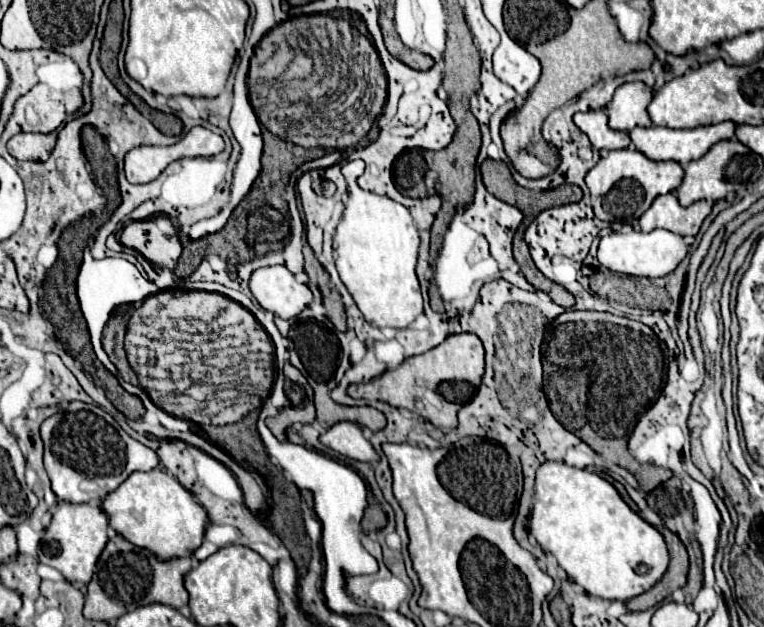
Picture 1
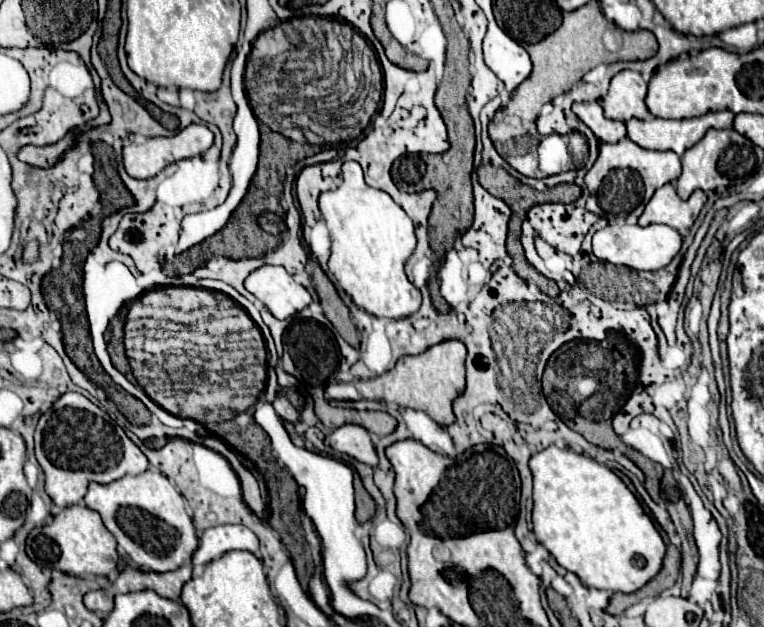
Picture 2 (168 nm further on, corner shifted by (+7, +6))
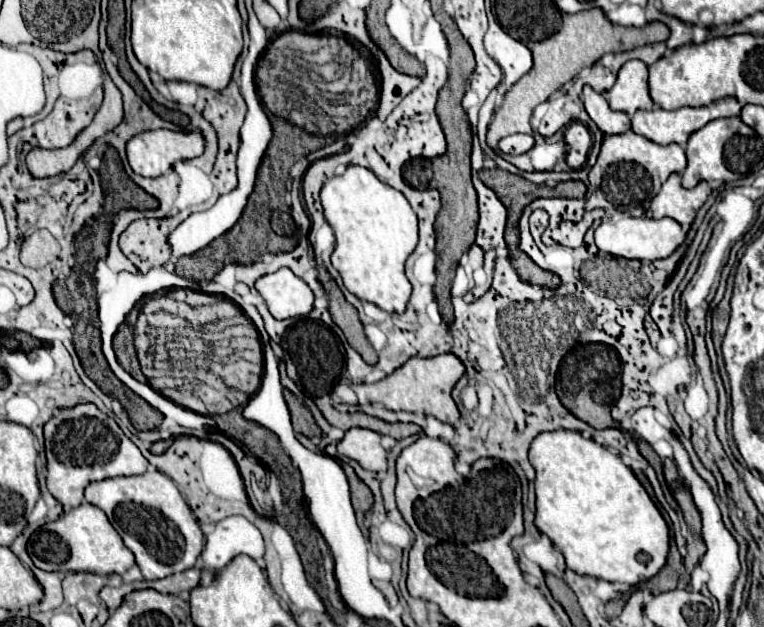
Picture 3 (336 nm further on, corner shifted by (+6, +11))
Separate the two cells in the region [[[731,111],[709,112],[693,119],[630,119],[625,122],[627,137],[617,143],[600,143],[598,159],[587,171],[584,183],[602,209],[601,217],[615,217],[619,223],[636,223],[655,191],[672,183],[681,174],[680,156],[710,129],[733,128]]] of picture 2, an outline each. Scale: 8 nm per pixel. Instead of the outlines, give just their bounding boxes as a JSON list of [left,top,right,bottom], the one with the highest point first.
[[625,111,735,156],[584,137,681,224]]

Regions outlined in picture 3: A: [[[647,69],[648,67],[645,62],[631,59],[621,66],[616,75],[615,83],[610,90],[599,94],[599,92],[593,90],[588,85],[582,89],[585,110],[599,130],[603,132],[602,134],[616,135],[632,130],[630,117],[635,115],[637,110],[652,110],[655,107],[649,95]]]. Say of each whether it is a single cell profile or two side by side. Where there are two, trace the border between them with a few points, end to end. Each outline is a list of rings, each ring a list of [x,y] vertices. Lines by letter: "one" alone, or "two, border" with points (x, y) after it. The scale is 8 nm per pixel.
A: two, border (602, 94), (613, 109), (624, 111), (629, 117)

